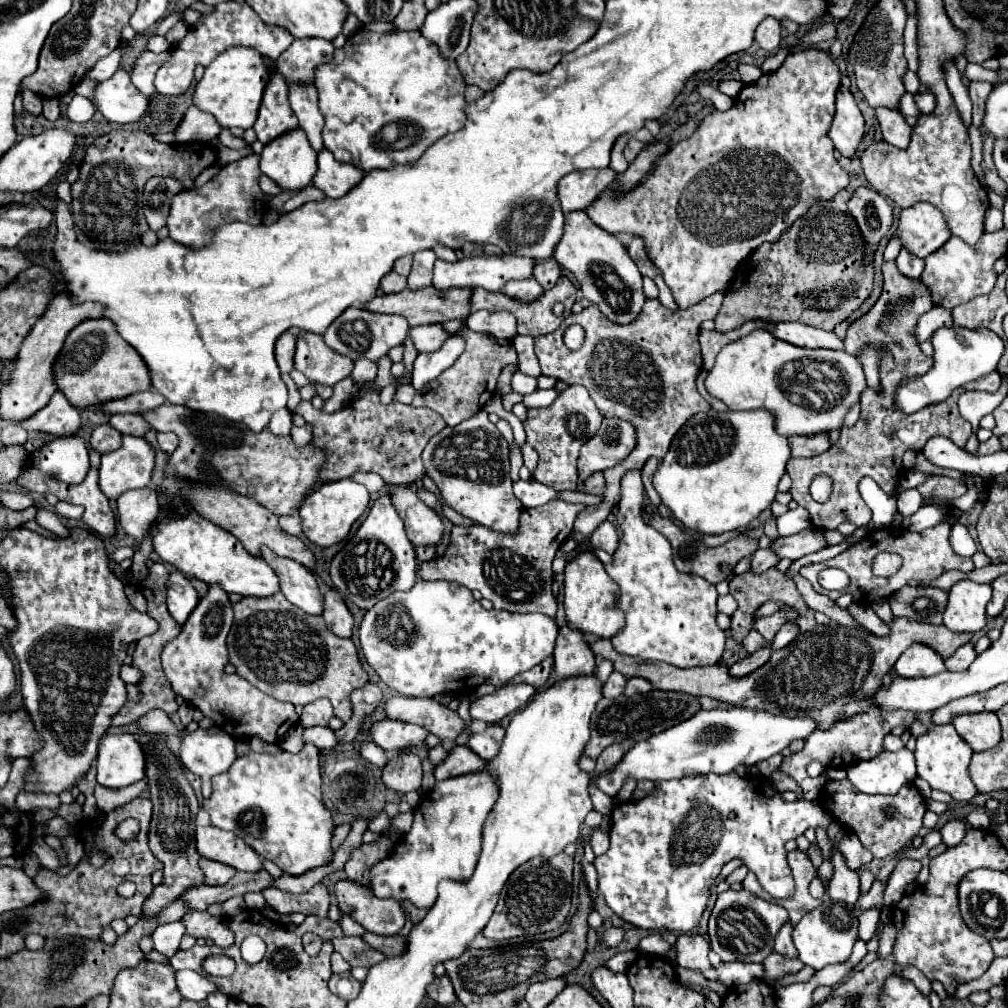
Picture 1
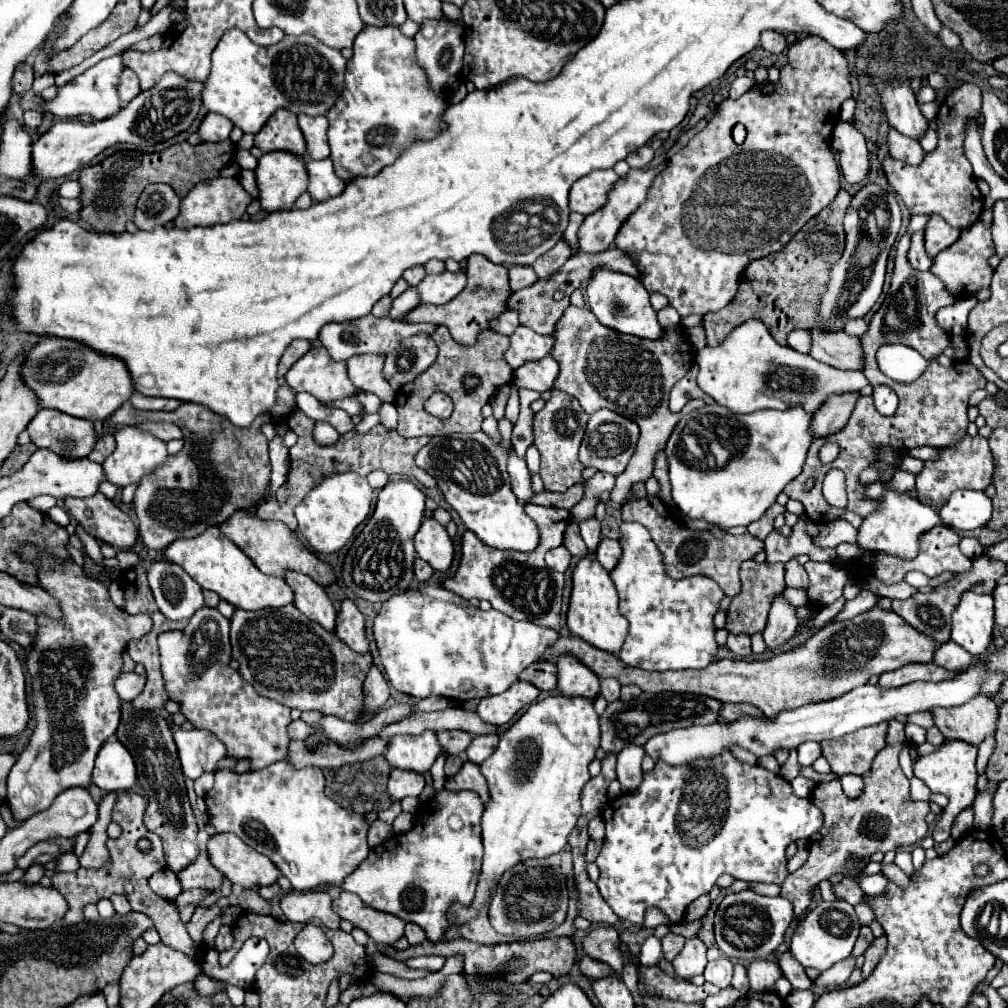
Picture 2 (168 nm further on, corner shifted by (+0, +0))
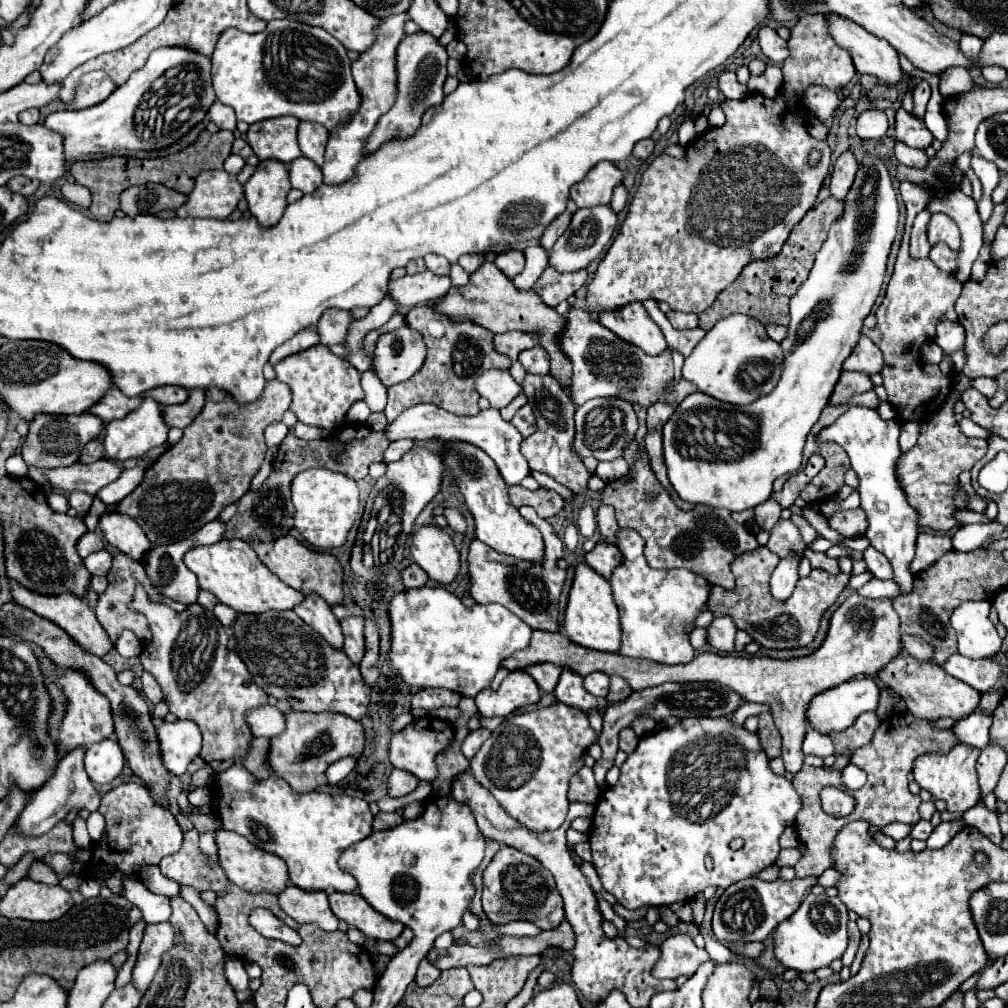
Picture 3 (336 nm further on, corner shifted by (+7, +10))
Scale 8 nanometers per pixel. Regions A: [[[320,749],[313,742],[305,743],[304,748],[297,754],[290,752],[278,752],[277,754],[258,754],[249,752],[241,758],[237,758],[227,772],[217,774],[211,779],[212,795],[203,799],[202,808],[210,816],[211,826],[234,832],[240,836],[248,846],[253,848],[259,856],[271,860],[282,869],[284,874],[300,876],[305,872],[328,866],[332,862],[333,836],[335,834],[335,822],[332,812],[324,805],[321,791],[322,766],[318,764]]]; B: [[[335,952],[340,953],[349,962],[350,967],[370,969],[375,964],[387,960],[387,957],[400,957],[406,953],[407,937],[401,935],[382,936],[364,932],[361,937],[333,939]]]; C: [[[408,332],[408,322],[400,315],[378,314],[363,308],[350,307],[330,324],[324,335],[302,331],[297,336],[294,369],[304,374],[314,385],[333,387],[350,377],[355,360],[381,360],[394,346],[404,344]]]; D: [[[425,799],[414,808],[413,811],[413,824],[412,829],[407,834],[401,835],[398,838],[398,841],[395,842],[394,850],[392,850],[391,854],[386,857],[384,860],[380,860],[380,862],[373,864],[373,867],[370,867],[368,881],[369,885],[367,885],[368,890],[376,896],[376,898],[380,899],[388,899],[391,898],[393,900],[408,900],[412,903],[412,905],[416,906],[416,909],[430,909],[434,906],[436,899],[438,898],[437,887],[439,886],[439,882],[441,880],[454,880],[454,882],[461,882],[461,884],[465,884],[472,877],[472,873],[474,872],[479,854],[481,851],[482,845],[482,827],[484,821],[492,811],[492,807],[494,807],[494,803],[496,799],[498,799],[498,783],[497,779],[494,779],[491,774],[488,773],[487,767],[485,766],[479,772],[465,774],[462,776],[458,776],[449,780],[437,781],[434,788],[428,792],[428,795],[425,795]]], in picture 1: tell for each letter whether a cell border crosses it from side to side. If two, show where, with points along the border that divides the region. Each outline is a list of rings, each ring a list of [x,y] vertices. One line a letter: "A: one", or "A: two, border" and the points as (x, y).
A: one
B: two, border (361, 936), (368, 944), (381, 951), (386, 957)
C: two, border (323, 335), (322, 340), (328, 346), (338, 353), (346, 355), (353, 361)
D: one

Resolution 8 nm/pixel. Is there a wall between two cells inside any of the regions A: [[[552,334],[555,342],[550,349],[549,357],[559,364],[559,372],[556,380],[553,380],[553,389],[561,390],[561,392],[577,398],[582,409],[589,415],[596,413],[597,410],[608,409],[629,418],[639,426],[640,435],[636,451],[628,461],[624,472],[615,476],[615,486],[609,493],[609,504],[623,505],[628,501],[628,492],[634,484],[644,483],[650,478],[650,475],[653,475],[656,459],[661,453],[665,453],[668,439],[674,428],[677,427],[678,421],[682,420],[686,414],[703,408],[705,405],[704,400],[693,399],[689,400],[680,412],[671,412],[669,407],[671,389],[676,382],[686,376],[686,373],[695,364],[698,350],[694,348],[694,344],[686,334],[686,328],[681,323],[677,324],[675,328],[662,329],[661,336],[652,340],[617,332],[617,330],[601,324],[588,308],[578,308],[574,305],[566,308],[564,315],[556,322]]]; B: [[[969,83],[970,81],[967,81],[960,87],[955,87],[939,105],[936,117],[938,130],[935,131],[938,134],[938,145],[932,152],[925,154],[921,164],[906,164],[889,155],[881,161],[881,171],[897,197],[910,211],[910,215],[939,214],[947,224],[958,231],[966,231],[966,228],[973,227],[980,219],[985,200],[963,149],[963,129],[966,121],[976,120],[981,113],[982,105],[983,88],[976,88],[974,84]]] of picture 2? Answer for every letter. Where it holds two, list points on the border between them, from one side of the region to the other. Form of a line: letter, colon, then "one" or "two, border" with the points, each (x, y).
A: one
B: one

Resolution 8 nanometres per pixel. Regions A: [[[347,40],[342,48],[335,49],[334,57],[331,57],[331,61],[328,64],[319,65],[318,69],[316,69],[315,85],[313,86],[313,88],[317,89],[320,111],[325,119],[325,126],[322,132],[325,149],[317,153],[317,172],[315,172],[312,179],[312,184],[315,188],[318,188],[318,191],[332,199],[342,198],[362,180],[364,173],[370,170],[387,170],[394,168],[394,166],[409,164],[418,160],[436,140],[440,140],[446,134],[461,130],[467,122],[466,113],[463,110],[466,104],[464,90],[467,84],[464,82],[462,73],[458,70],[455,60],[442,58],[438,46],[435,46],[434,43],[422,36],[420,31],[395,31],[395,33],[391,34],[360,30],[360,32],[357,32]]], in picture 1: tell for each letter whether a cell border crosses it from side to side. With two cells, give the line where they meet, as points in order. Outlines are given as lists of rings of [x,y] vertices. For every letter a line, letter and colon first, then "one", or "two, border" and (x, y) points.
A: two, border (325, 149), (337, 161), (352, 163), (360, 168), (363, 173)

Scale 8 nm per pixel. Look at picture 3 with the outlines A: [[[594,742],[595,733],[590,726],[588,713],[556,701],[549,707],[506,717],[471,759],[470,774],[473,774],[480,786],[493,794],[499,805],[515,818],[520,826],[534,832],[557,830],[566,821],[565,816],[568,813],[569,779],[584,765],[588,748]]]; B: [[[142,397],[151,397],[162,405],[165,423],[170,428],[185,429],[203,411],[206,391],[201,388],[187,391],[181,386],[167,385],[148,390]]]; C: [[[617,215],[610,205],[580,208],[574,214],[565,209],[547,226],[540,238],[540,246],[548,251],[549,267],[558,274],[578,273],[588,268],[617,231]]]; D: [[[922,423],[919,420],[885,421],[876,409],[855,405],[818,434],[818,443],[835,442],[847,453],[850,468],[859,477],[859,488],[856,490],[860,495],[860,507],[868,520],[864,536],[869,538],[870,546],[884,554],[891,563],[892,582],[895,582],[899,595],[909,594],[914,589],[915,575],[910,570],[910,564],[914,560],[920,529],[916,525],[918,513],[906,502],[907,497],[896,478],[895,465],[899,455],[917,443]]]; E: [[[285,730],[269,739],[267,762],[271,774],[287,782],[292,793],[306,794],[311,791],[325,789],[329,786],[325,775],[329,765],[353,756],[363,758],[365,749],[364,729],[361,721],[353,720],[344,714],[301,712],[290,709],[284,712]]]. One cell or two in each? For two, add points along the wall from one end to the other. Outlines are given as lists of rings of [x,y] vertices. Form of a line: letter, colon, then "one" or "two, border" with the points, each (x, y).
A: one
B: two, border (189, 391), (188, 398), (183, 403), (164, 405), (162, 407)
C: two, border (572, 214), (568, 226), (547, 250)
D: two, border (900, 421), (898, 444), (902, 451)
E: one

